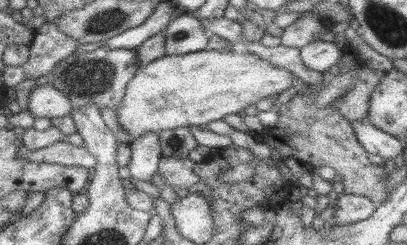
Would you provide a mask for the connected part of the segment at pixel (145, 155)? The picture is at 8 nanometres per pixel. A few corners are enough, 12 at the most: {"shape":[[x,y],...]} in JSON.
{"shape":[[159,133],[137,136],[127,167],[149,182],[162,159]]}

